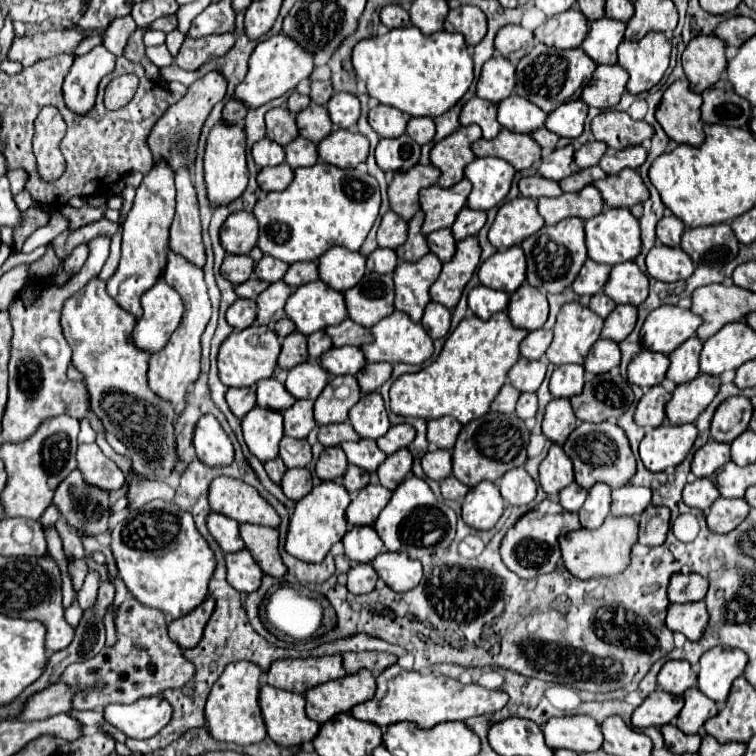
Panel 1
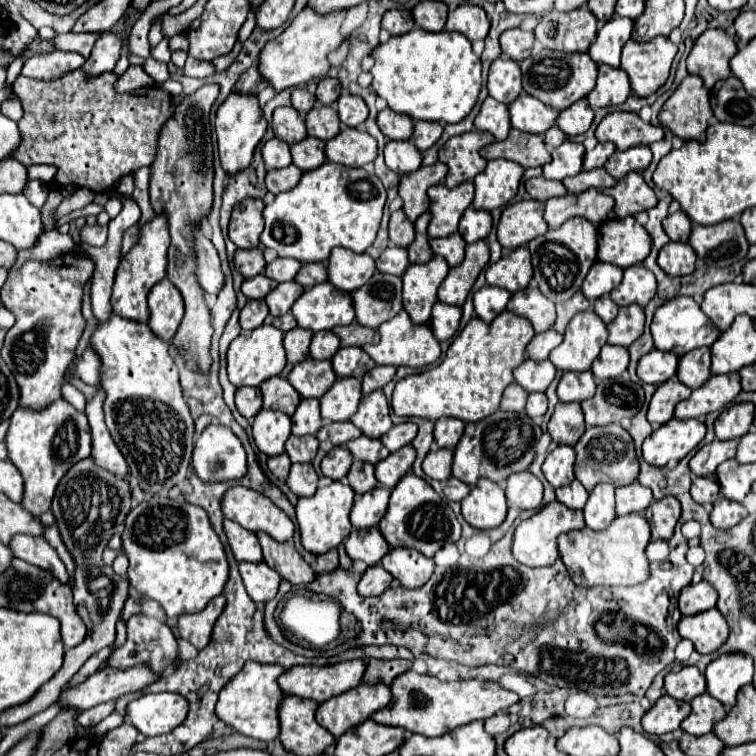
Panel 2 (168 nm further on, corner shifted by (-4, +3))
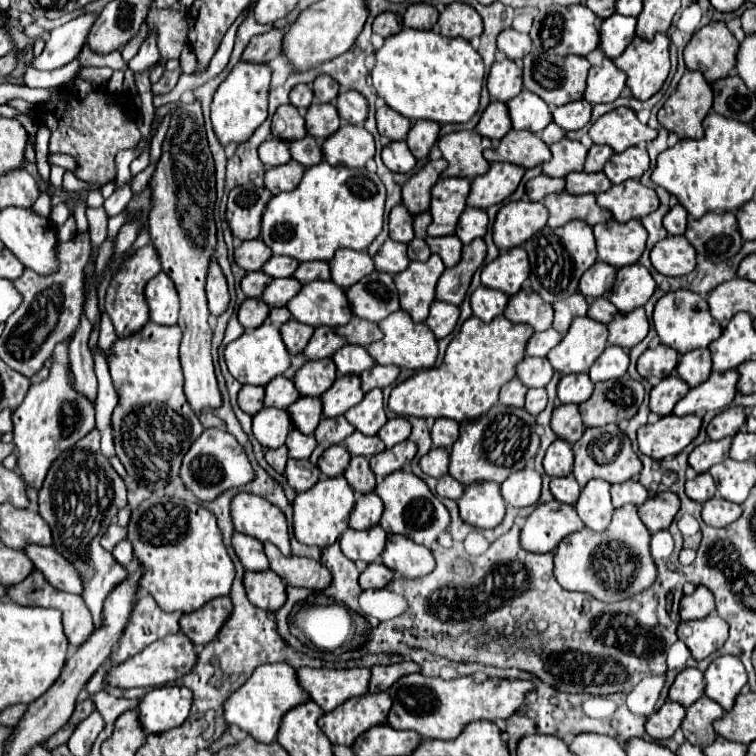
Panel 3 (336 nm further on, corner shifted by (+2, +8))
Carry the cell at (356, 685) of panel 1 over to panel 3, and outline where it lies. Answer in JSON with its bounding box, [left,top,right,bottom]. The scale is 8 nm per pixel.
[318,692,392,746]

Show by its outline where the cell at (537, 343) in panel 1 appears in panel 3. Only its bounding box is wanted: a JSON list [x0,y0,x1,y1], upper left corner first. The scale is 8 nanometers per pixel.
[526,328,562,356]

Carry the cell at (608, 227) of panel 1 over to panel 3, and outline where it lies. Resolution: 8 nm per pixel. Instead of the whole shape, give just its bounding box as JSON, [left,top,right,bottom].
[594,218,646,268]

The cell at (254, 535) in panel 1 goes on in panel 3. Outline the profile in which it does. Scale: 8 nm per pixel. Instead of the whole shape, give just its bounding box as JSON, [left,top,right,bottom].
[264,542,332,590]

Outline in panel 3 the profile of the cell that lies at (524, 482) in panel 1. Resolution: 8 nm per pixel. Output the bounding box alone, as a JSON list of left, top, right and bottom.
[500,470,542,508]

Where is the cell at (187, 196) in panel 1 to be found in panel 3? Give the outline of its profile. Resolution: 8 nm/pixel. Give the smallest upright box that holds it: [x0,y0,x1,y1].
[206,262,228,316]

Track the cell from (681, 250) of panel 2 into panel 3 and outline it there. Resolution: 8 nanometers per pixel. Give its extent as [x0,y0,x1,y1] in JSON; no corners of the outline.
[650,236,696,276]

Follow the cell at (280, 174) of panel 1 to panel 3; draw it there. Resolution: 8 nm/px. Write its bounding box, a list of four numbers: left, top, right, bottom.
[264,160,306,194]

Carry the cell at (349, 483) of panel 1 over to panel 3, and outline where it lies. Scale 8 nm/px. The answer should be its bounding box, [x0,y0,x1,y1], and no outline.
[344,456,376,494]

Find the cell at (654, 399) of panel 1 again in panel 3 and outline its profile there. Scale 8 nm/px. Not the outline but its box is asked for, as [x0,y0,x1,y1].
[650,374,690,416]

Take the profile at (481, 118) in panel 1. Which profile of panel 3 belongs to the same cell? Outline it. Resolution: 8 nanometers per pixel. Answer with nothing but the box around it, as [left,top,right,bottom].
[476,100,512,140]

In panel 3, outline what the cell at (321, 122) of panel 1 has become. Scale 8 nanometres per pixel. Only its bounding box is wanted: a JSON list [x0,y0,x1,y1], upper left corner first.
[306,102,340,138]

